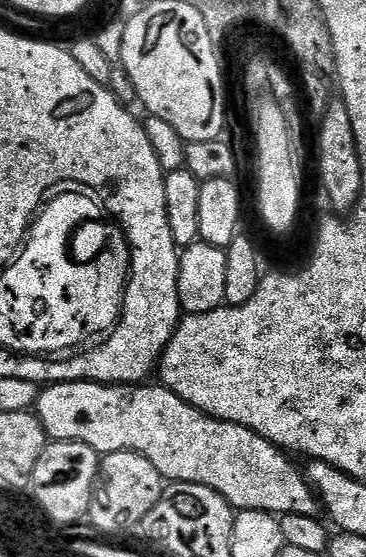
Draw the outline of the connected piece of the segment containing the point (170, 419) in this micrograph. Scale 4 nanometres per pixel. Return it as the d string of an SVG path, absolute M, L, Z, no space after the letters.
M77 380L67 384L52 384L43 387L38 394L36 415L42 423L43 433L51 441L71 440L80 442L99 454L108 452L135 452L148 462L167 481L179 484L199 484L218 492L235 510L269 512L279 517L298 512L302 516L314 516L316 496L305 475L294 466L283 449L270 444L239 424L216 420L193 408L161 386L127 386L124 384L93 384L91 380Z

